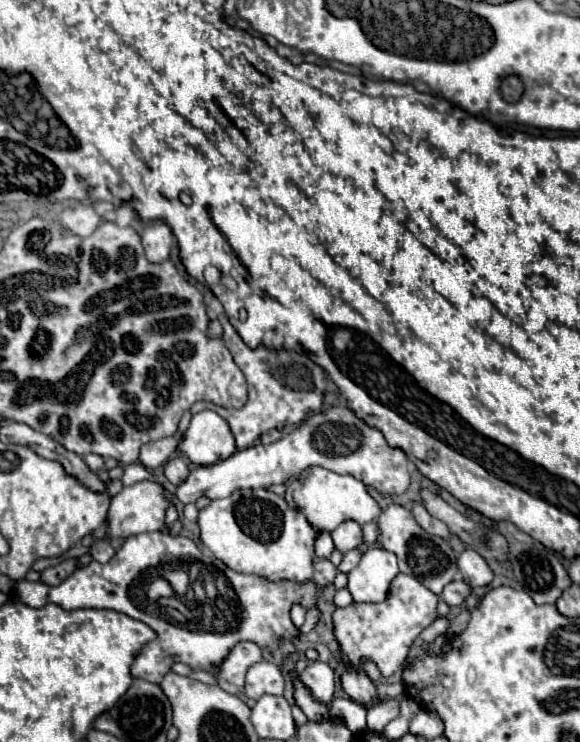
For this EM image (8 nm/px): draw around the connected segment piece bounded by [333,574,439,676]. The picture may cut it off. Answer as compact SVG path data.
M397 574L391 582L391 590L381 604L359 604L353 602L347 608L337 608L333 614L335 638L349 658L349 664L357 668L361 658L373 660L383 676L391 676L403 668L407 652L413 640L437 618L437 596L425 588L411 574Z

